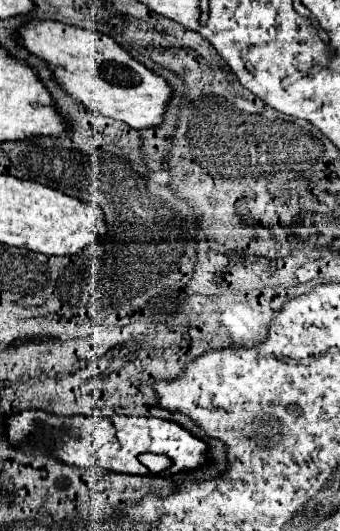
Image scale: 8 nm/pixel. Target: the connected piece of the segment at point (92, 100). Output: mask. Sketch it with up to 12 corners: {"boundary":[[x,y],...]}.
{"boundary":[[29,21],[19,43],[87,109],[163,123],[173,87],[113,37]]}

